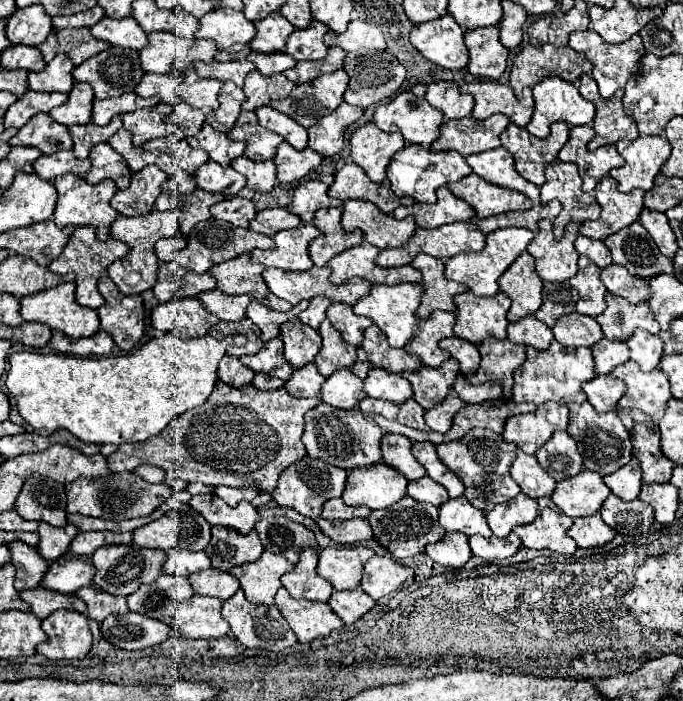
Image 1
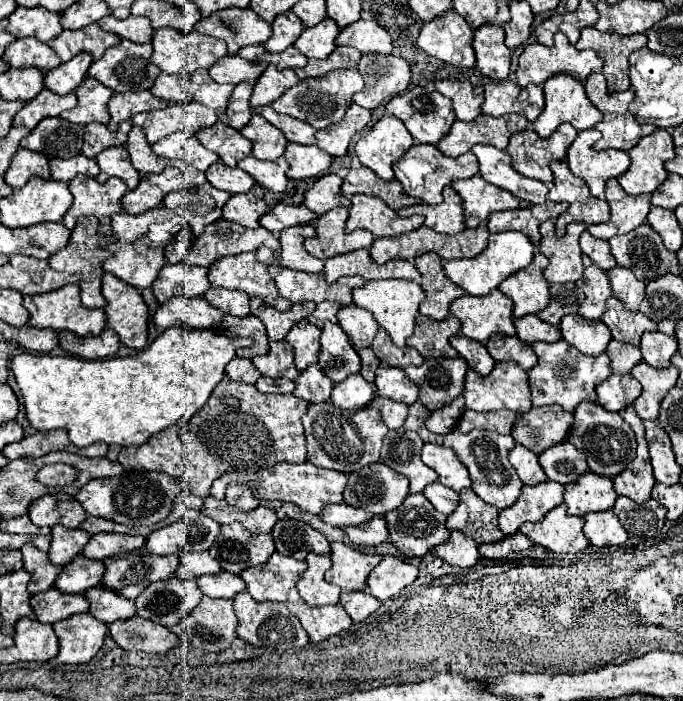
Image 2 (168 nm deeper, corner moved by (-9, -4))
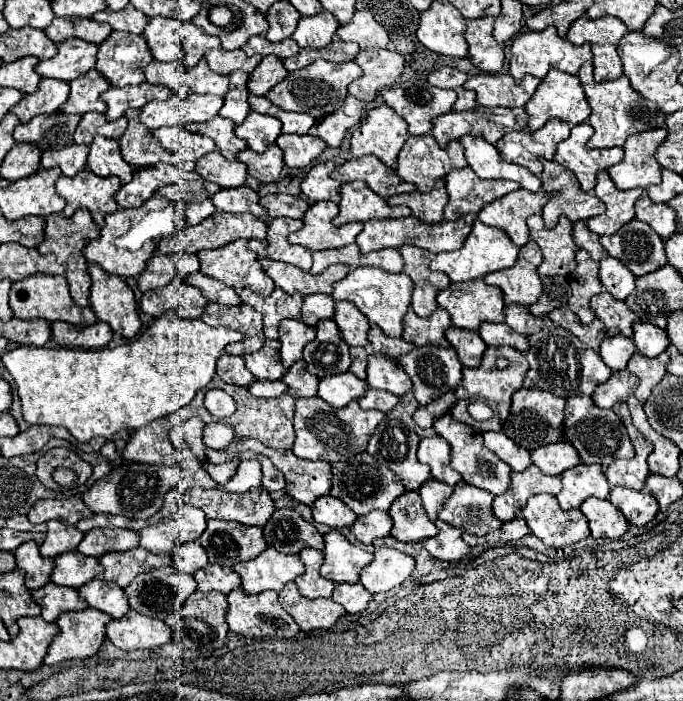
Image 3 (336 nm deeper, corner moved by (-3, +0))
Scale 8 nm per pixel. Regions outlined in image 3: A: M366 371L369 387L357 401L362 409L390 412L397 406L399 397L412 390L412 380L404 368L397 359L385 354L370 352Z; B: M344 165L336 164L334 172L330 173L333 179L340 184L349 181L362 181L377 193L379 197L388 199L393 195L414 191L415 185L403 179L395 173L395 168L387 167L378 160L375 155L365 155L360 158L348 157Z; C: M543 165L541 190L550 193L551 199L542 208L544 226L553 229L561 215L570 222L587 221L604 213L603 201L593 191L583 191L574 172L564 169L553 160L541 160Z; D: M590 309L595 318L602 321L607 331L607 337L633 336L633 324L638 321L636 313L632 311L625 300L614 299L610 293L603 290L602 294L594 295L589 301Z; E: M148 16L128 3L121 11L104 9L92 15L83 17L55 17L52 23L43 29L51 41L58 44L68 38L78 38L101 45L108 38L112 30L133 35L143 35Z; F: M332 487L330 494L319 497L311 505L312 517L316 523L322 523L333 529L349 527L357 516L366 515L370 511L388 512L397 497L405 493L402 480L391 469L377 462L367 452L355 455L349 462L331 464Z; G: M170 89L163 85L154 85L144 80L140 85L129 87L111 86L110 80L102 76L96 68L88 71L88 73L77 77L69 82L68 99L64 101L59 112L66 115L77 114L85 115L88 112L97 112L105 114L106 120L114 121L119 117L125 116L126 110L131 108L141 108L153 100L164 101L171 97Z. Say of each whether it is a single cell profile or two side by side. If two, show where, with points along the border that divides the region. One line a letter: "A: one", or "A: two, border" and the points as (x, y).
A: two, border (369, 386), (392, 392), (398, 398)
B: one
C: one
D: one
E: two, border (90, 18), (106, 23), (112, 29)
F: two, border (329, 494), (339, 498), (356, 516)
G: two, border (111, 86), (100, 95), (101, 100), (106, 106), (105, 113)

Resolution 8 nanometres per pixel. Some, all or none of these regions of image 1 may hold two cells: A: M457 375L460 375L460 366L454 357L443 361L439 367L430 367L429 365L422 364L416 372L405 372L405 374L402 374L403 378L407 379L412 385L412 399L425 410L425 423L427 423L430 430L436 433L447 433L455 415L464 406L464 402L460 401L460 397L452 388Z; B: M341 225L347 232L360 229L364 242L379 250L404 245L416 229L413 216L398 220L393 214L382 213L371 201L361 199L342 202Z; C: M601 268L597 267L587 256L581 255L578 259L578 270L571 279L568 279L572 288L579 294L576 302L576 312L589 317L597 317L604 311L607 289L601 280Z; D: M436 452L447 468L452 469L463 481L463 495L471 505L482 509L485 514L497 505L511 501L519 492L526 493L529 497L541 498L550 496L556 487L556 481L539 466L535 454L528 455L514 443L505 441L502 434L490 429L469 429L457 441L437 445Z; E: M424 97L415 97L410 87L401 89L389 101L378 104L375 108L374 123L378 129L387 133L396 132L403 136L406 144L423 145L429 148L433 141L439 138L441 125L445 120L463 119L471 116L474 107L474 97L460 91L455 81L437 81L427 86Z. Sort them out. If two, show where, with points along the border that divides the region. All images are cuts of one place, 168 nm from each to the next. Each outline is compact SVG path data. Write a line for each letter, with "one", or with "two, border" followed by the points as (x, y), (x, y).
A: two, border (452, 388), (441, 401), (425, 410)
B: one
C: one
D: two, border (518, 448), (513, 452), (514, 456), (511, 459), (508, 473), (521, 491)
E: two, border (424, 95), (442, 112), (445, 119)

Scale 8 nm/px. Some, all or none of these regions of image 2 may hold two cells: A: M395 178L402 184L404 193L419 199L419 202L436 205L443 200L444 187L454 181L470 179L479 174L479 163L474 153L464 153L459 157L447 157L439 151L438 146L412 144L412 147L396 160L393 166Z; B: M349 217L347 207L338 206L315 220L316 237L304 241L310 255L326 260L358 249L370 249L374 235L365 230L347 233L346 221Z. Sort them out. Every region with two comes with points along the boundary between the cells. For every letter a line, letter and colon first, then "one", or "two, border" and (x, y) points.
A: one
B: one

